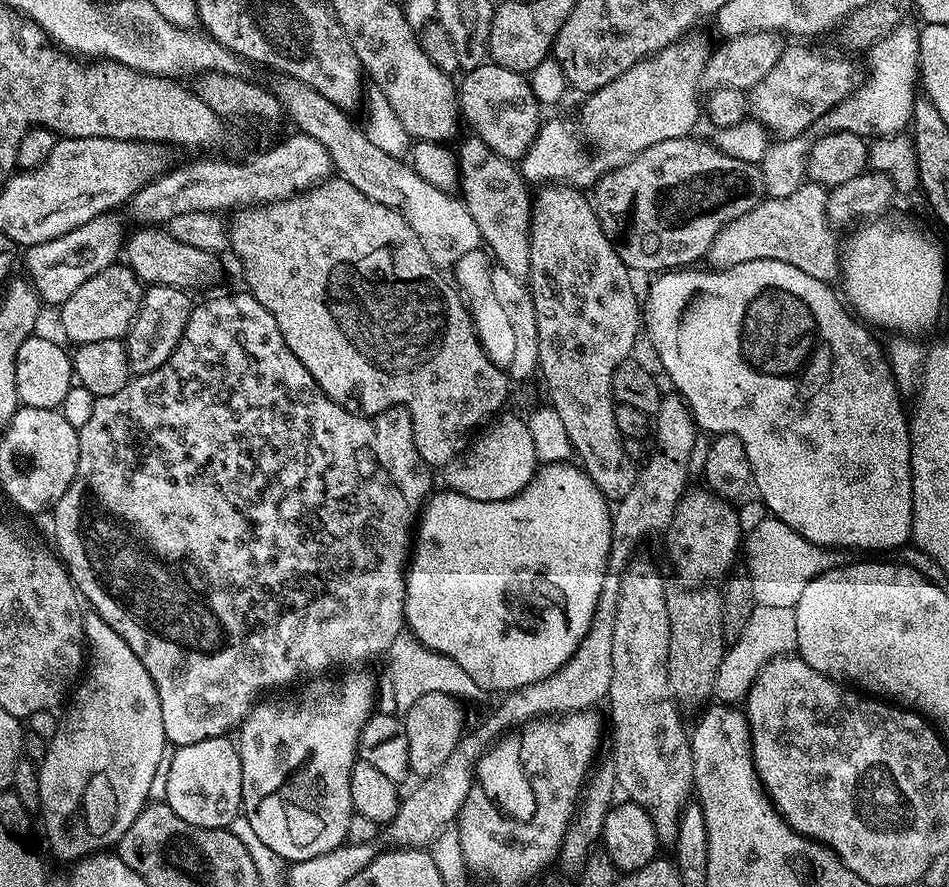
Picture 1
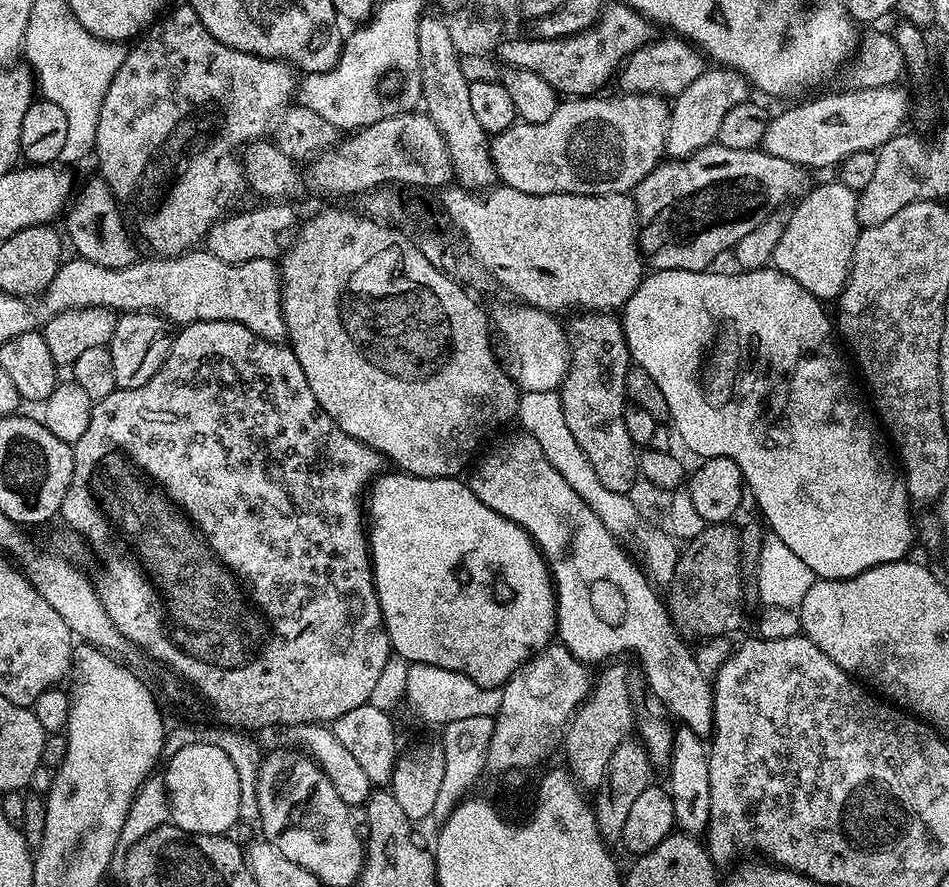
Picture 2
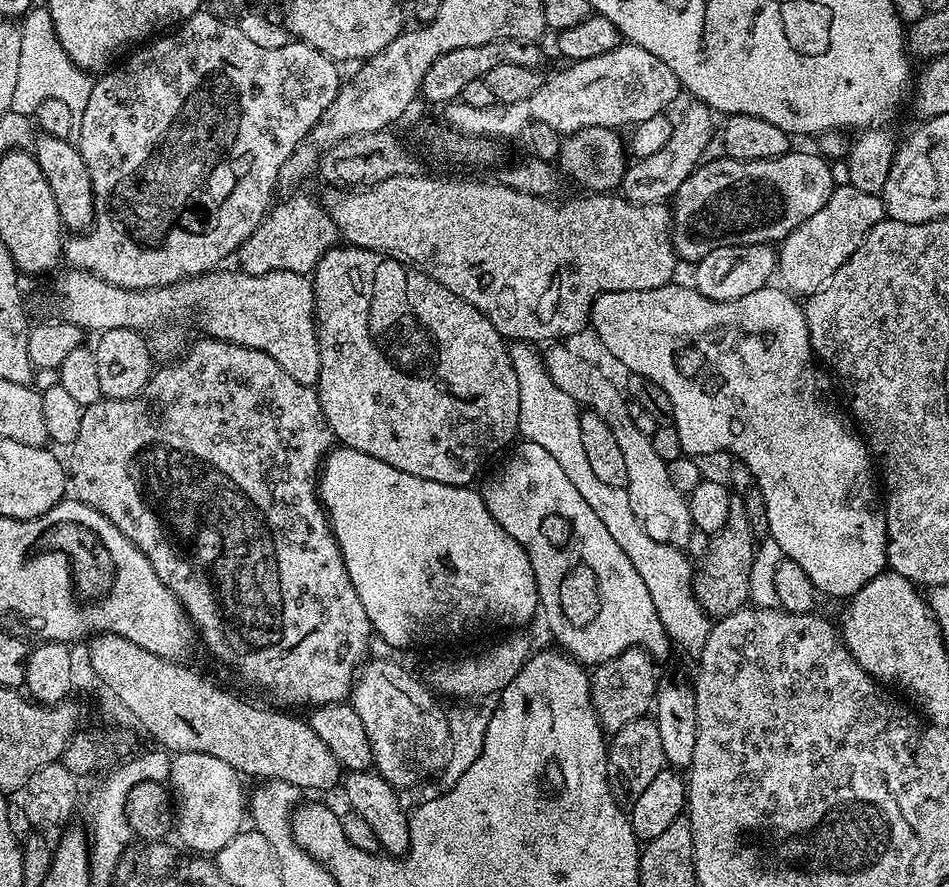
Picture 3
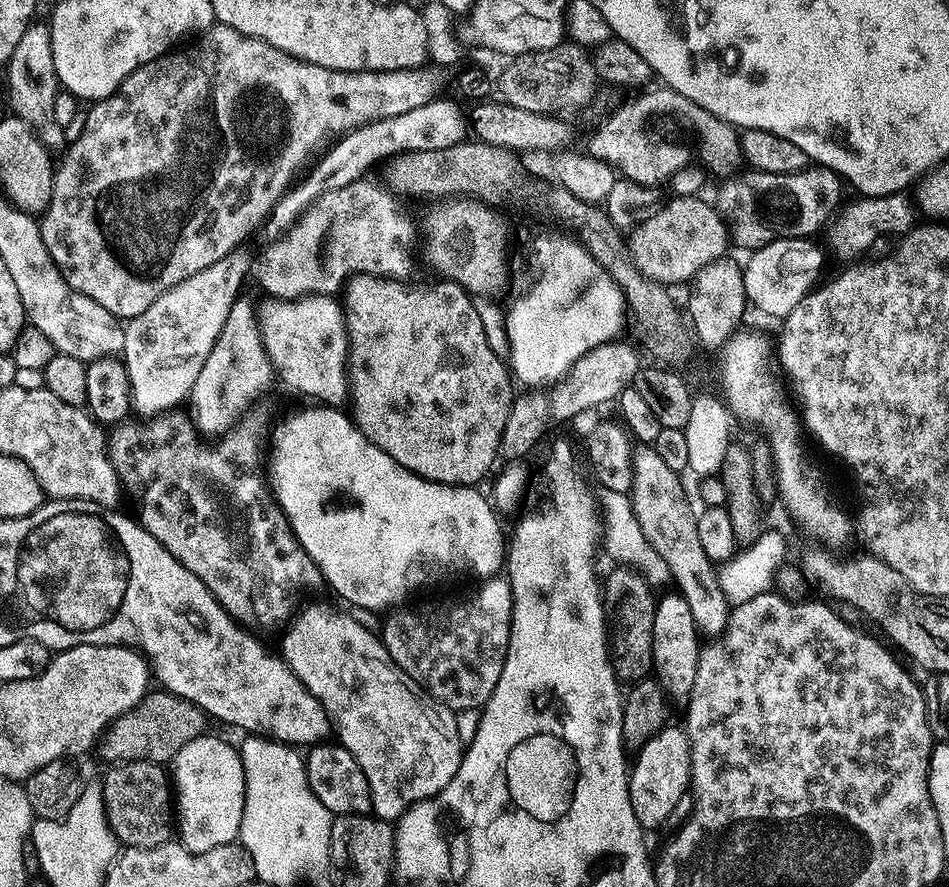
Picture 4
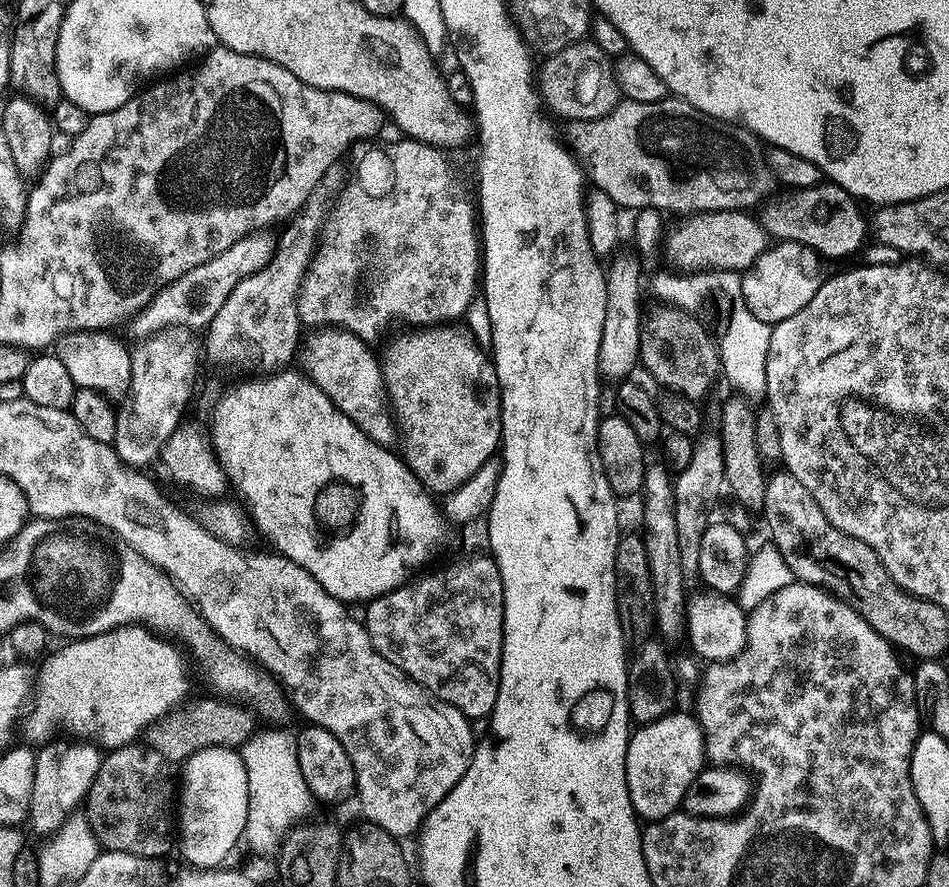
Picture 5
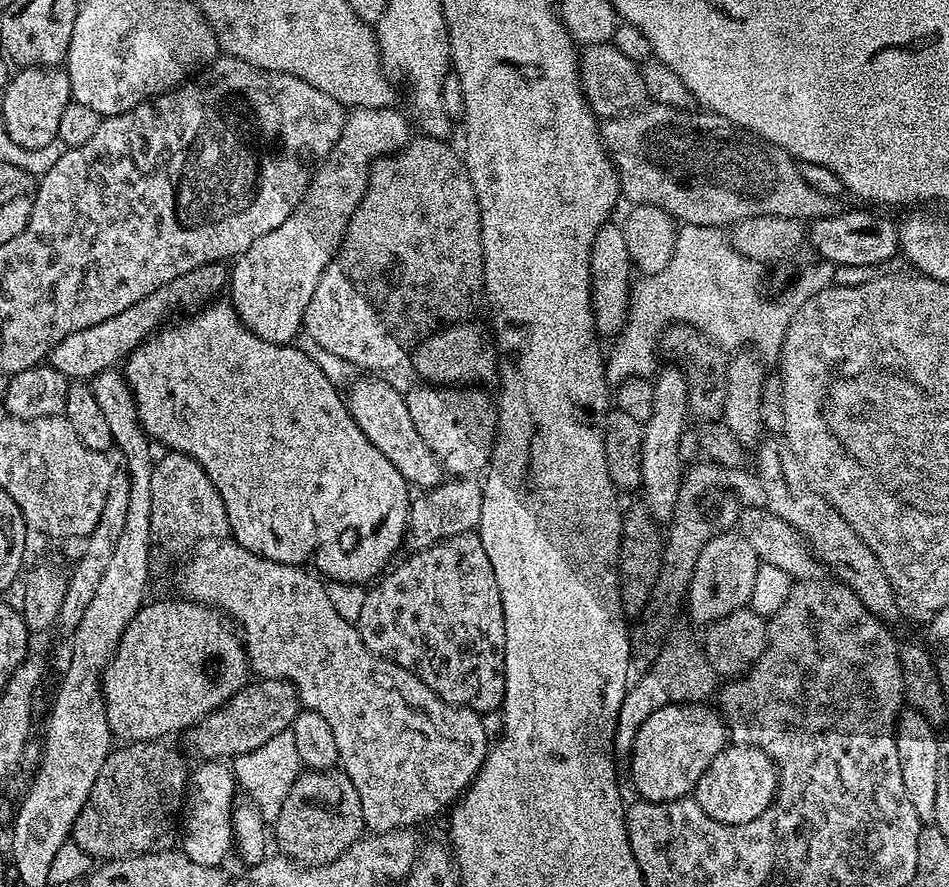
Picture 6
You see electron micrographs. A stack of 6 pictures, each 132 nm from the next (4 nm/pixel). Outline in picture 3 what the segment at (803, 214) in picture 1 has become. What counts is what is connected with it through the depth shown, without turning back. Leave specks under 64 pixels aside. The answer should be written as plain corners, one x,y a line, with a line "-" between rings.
851,183
833,187
832,196
814,214
814,218
806,218
802,226
798,226
778,248
778,276
785,280
793,293
811,294
819,292
830,277
858,250
858,246
866,238
866,234
876,223
885,219
884,201
875,192
863,192

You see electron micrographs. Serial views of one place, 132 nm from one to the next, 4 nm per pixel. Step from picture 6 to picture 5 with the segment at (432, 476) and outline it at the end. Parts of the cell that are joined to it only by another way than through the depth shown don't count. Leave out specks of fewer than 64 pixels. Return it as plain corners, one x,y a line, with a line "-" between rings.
320,326
309,332
312,333
308,337
307,335
303,337
302,347
298,352
298,364
300,360
299,367
303,374
314,386
318,386
318,390
322,390
322,394
326,394
326,398
330,398
330,402
334,402
334,406
338,406
338,410
342,410
342,414
346,414
346,418
350,418
350,422
354,422
354,426
358,426
358,430
362,430
374,442
385,446
391,445
397,435
397,430
386,401
384,380
380,374
377,353
372,353
368,349
371,347
365,341
345,328

